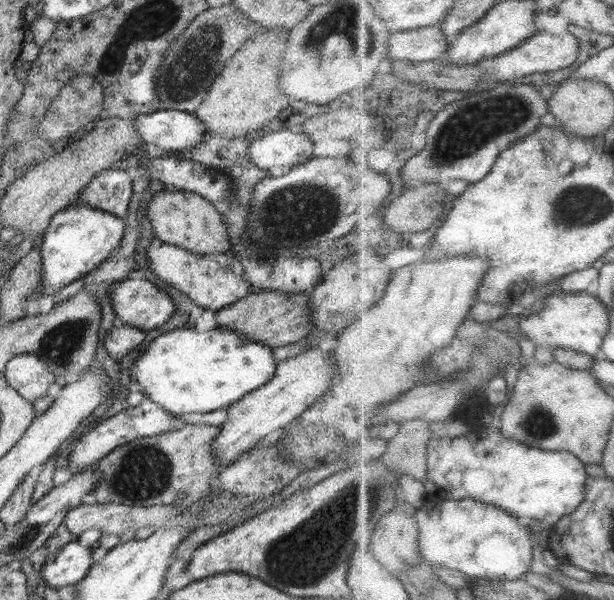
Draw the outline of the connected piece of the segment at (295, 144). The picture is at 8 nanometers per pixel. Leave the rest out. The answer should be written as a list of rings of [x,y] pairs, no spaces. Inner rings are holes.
[[[284,129],[270,134],[263,133],[258,140],[248,145],[248,156],[256,167],[277,177],[288,174],[290,169],[297,166],[302,159],[312,158],[312,147],[314,147],[314,143],[304,133],[292,133],[292,131]]]

